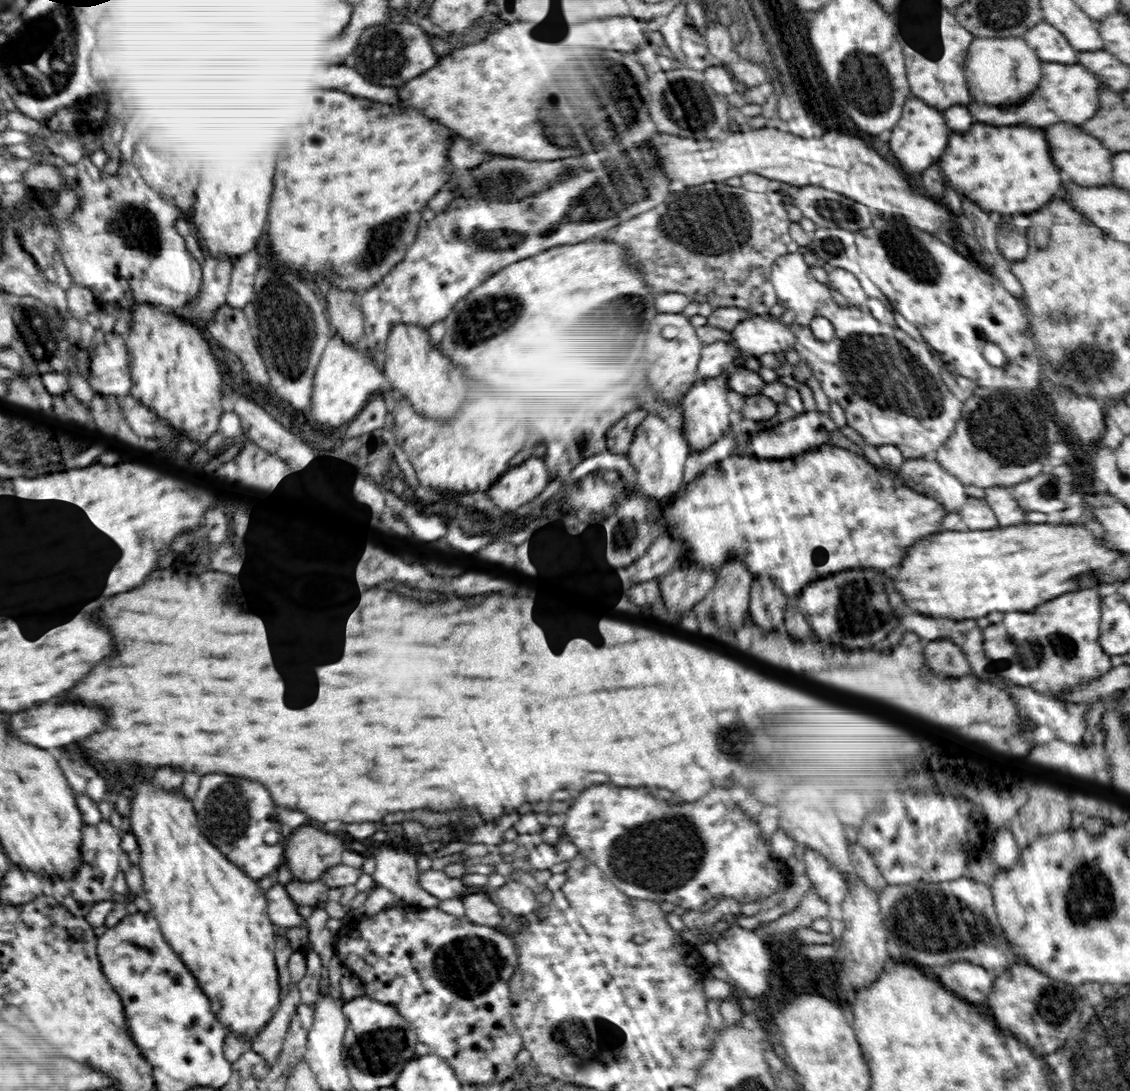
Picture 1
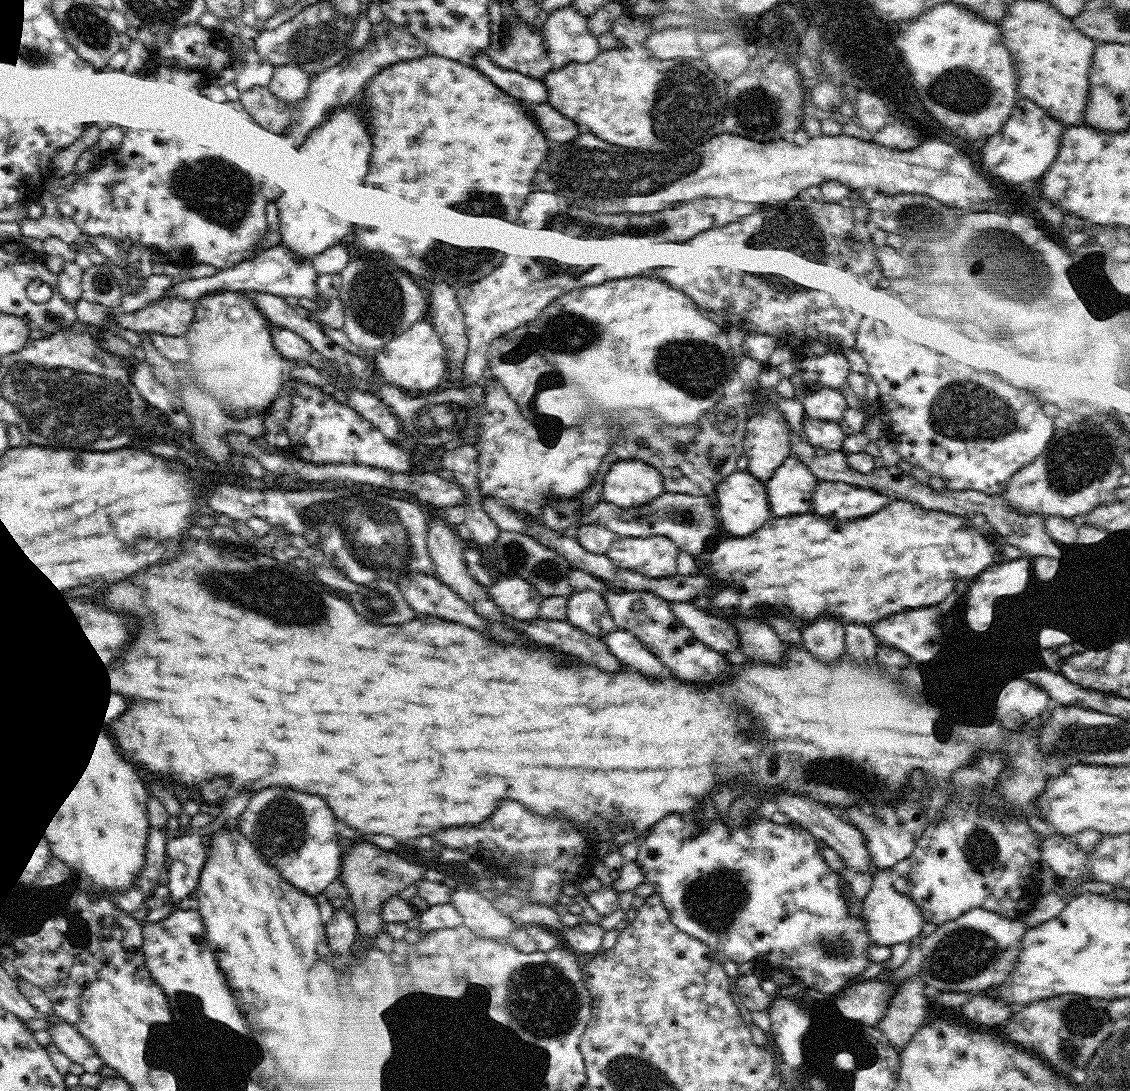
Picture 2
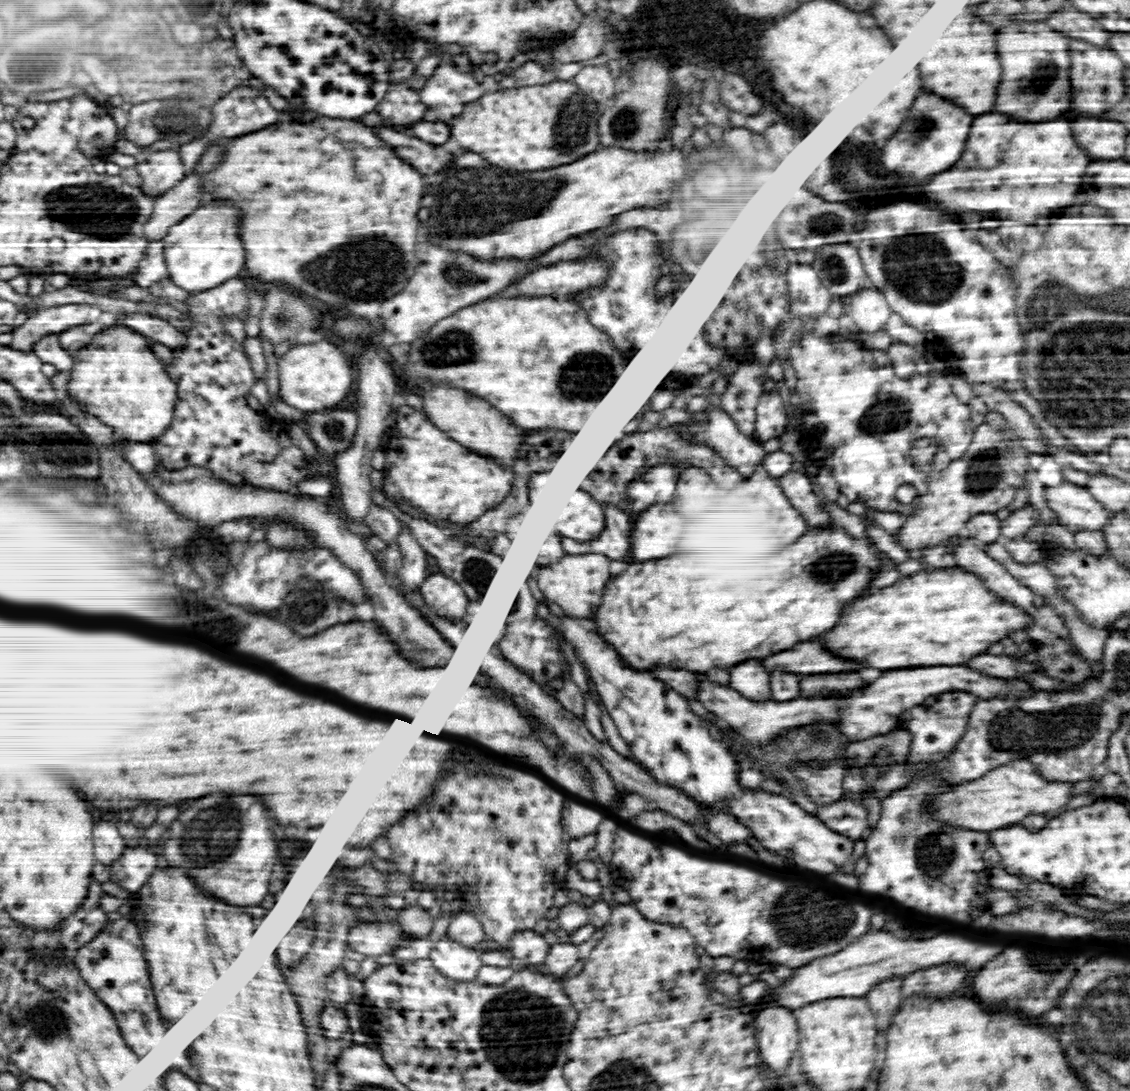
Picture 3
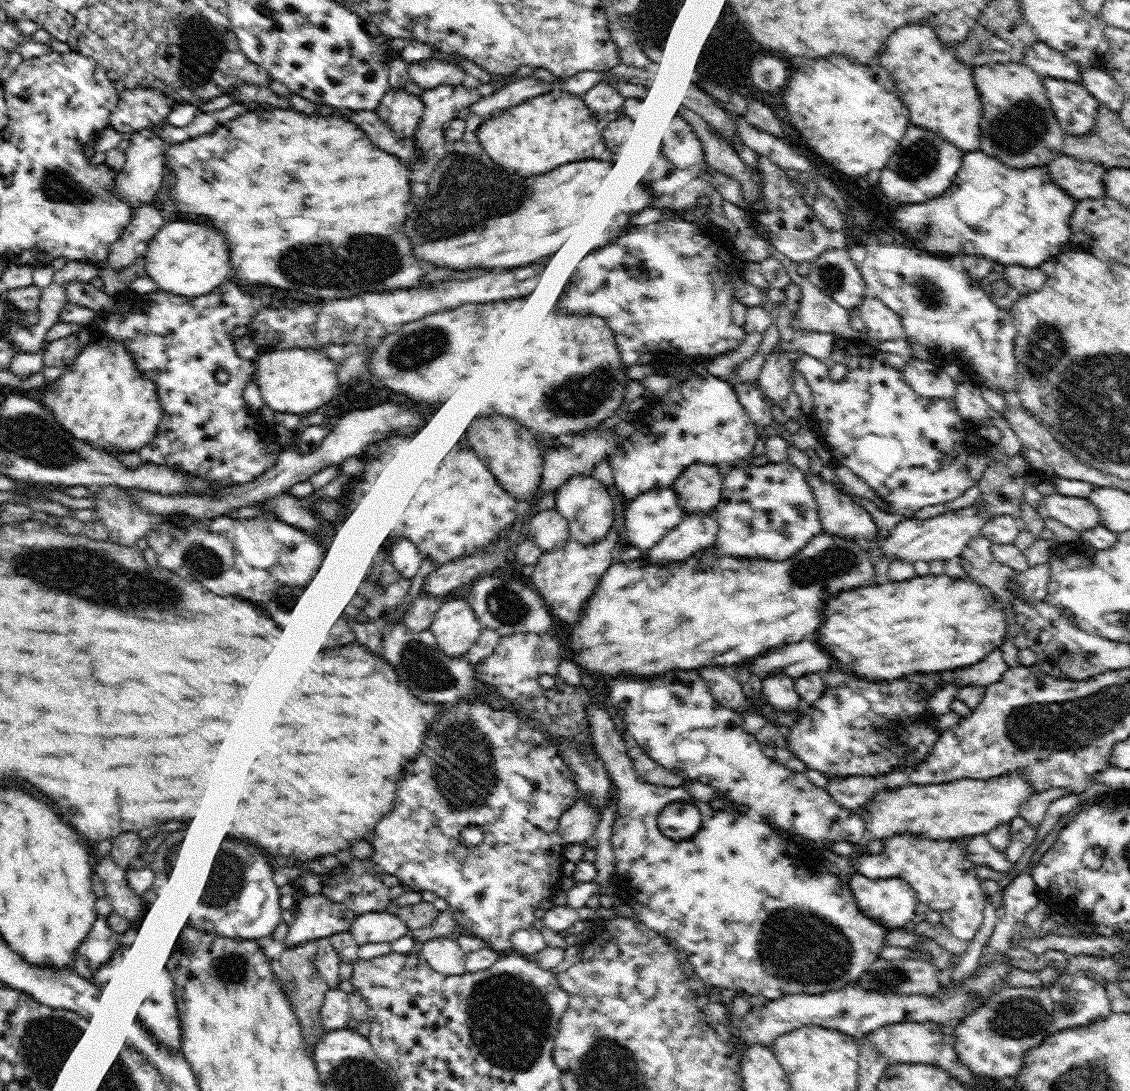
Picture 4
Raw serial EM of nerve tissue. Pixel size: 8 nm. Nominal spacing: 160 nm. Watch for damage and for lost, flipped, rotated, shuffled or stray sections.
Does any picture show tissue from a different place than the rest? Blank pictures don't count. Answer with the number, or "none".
none

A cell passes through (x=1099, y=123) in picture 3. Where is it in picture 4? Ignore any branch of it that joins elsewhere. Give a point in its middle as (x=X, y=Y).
(x=1085, y=180)

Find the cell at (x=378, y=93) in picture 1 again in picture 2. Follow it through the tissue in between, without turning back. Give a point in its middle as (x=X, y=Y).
(x=530, y=90)

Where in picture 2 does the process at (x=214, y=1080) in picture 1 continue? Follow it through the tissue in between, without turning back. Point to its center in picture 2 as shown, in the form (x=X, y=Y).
(x=178, y=958)

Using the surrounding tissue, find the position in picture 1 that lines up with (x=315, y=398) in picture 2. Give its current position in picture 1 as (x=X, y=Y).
(x=238, y=461)

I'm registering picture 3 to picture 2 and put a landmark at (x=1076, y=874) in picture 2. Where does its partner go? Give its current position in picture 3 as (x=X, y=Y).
(x=1030, y=861)

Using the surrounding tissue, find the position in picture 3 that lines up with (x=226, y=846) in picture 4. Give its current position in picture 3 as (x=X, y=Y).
(x=212, y=821)

